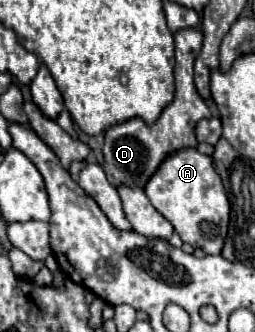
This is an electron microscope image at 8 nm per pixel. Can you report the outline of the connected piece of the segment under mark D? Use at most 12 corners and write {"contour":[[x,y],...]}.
{"contour":[[180,29],[174,101],[154,125],[104,133],[104,171],[142,189],[168,153],[198,145],[210,109],[194,87],[200,29]]}

